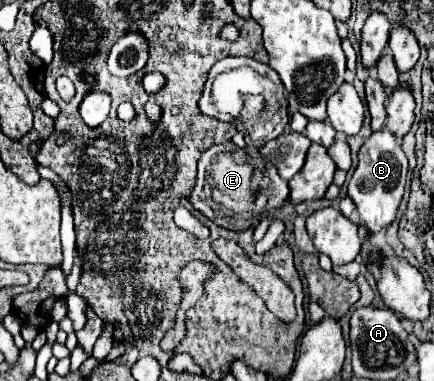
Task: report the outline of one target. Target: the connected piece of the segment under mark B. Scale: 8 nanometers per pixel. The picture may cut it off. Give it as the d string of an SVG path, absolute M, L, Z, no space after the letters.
M382 128L380 132L374 132L366 140L366 144L360 148L358 158L360 158L358 168L348 184L348 198L356 204L356 210L360 214L358 226L364 228L370 236L374 236L382 228L390 226L396 218L396 212L404 194L408 160L400 148L400 140L386 128Z

